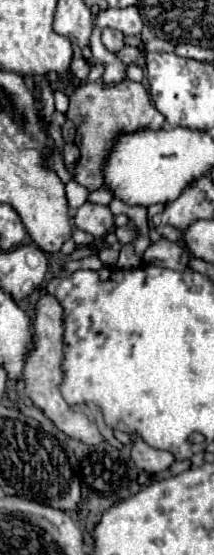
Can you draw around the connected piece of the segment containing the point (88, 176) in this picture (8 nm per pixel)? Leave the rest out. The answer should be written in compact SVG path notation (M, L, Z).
M101 79L75 83L67 119L77 129L75 145L81 151L81 159L73 171L73 179L89 191L101 189L101 159L105 157L105 151L109 151L109 147L113 145L113 135L117 135L117 131L161 129L165 121L165 117L155 109L143 83L131 79L123 79L113 85L105 85Z

